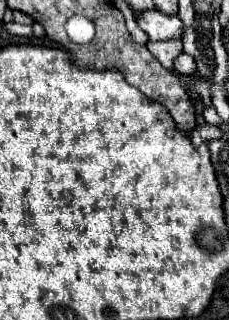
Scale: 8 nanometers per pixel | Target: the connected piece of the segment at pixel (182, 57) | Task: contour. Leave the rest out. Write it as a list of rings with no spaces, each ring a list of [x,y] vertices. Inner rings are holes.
[[[179,54],[173,62],[173,70],[177,74],[193,74],[195,72],[195,60],[187,54]]]

